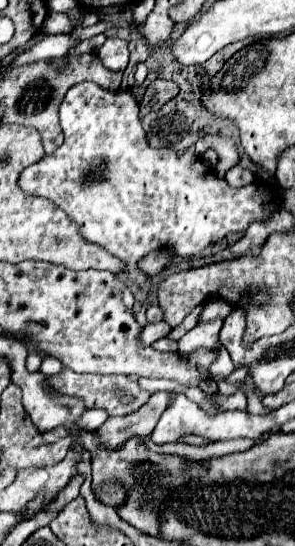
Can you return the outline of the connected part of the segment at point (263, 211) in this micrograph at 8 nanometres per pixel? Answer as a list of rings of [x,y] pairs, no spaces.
[[[78,83],[78,85],[74,85],[74,87],[66,93],[66,97],[64,97],[64,101],[62,101],[62,105],[60,105],[60,125],[62,125],[64,135],[66,135],[64,143],[54,151],[54,155],[46,155],[42,161],[38,161],[38,163],[26,167],[26,169],[22,171],[22,177],[18,179],[18,187],[20,187],[24,193],[28,193],[28,195],[38,195],[38,197],[44,197],[44,199],[52,199],[54,205],[60,207],[60,209],[78,225],[78,229],[80,229],[80,233],[82,233],[82,237],[84,237],[86,241],[104,247],[106,251],[110,251],[110,255],[114,255],[114,257],[118,257],[120,261],[124,261],[124,265],[128,267],[128,269],[126,269],[126,271],[128,271],[128,277],[132,279],[132,283],[136,283],[136,285],[138,285],[140,289],[144,289],[144,291],[148,291],[148,289],[152,287],[148,275],[138,269],[138,261],[140,261],[146,253],[158,251],[158,249],[174,249],[179,256],[195,256],[200,254],[208,245],[222,241],[228,233],[244,233],[252,223],[256,223],[256,221],[262,221],[262,223],[264,223],[264,221],[268,221],[268,219],[272,217],[274,211],[278,211],[278,191],[276,191],[274,185],[272,185],[272,187],[270,187],[268,183],[266,183],[266,185],[244,185],[244,187],[234,189],[234,187],[230,187],[224,179],[214,177],[212,169],[208,169],[208,167],[202,163],[202,159],[200,159],[198,155],[190,153],[190,151],[186,151],[184,155],[176,155],[172,149],[168,149],[168,151],[164,151],[164,149],[152,149],[152,147],[148,145],[148,141],[146,141],[146,137],[144,137],[144,129],[142,129],[142,125],[140,125],[140,117],[138,117],[138,99],[134,97],[134,93],[132,93],[130,89],[108,91],[108,89],[102,89],[102,87],[94,85],[94,83]]]

